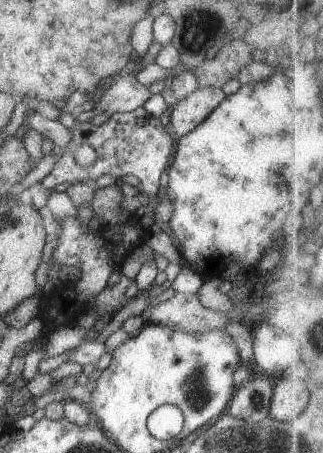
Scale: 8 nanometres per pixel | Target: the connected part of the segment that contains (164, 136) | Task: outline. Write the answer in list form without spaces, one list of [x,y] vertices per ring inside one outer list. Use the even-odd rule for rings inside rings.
[[[141,106],[133,112],[116,113],[101,126],[93,125],[90,119],[86,122],[80,119],[70,131],[73,134],[71,144],[67,144],[61,150],[61,158],[57,160],[55,168],[40,181],[45,189],[59,189],[66,184],[73,185],[79,182],[94,185],[101,176],[105,175],[113,176],[117,180],[122,176],[134,176],[140,182],[139,193],[151,198],[151,202],[146,207],[154,208],[158,200],[160,178],[168,171],[175,150],[175,138],[168,127],[161,124],[159,118],[151,116],[144,106]],[[86,139],[95,146],[97,160],[91,166],[81,168],[73,158],[73,148],[81,146],[81,142]]]

